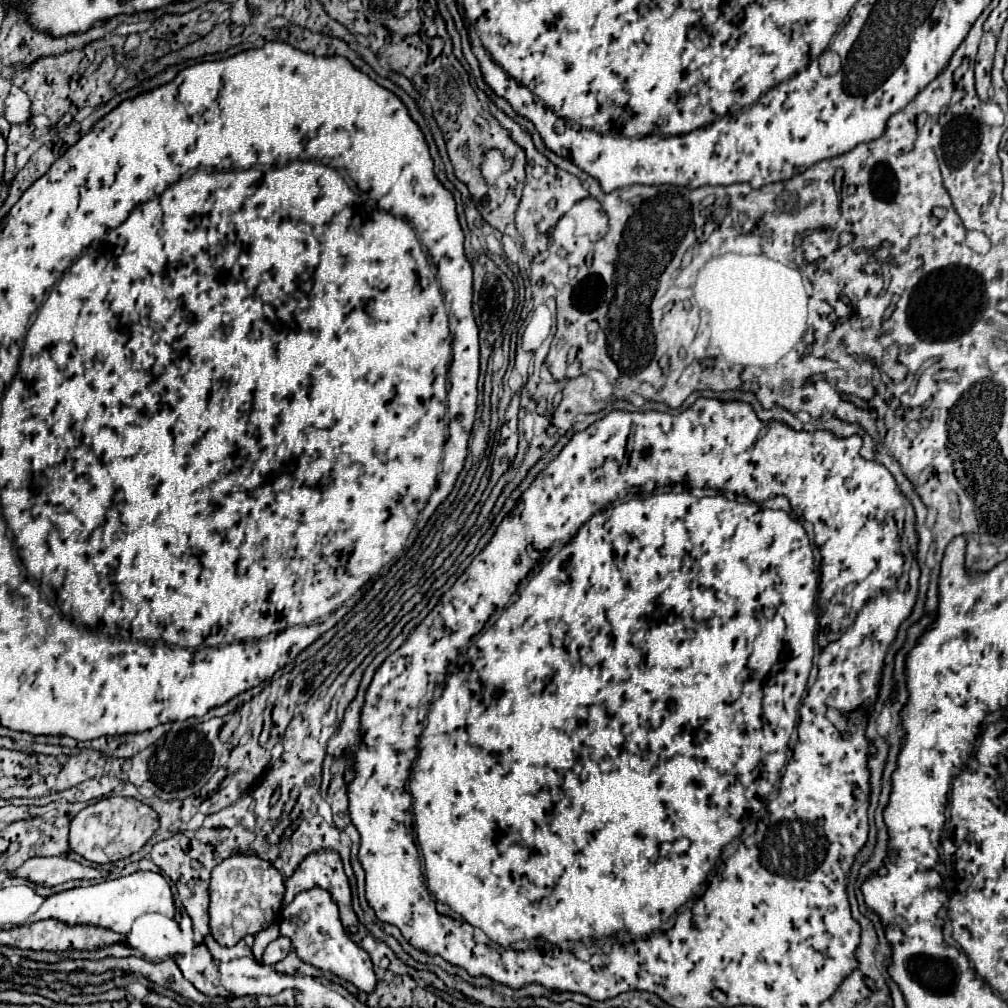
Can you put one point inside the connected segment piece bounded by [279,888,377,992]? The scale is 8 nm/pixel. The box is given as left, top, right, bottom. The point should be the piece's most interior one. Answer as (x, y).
(311, 921)

